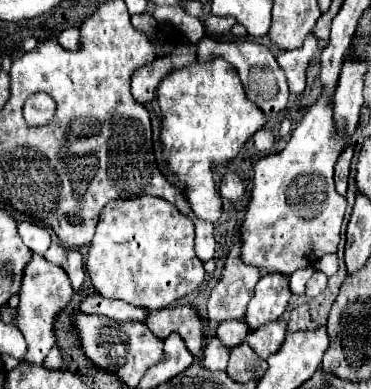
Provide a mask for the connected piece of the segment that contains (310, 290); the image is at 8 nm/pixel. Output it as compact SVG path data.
M316 270L316 274L314 274L314 276L308 280L308 284L306 284L306 296L308 296L308 298L316 298L316 296L326 288L326 282L328 282L326 274Z

